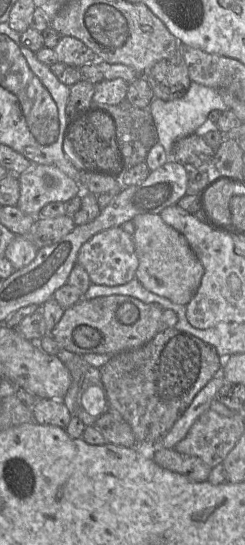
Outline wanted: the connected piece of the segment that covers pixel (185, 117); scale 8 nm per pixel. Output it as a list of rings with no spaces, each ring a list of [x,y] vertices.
[[[191,81],[190,87],[183,97],[168,101],[154,98],[148,109],[157,128],[158,143],[170,158],[172,147],[177,140],[193,133],[200,133],[208,126],[207,116],[212,110],[225,111],[228,108],[214,88]]]

